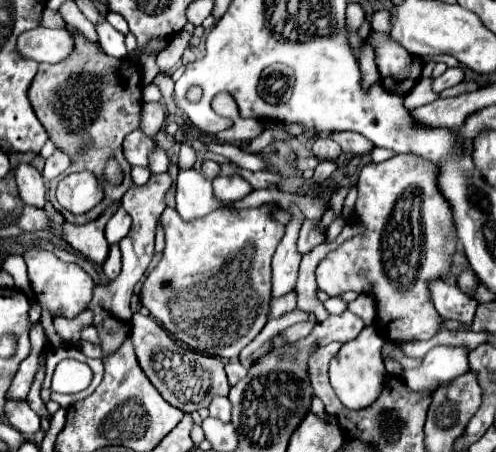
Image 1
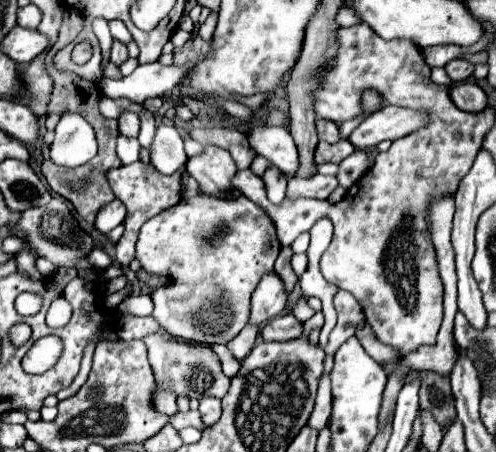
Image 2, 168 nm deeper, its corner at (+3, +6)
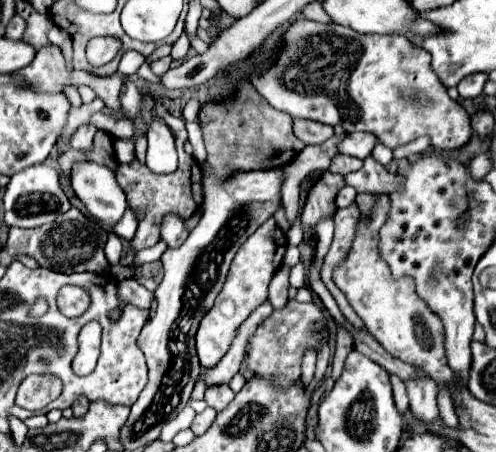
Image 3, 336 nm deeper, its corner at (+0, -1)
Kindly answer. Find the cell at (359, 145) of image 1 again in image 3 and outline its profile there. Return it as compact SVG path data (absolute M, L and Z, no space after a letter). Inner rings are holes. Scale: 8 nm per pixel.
M294 119L294 135L302 139L306 145L324 143L334 135L334 129L326 123L310 121L310 119Z

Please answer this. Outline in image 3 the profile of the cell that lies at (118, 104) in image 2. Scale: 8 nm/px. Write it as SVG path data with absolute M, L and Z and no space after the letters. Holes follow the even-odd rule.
M98 97L92 103L84 103L80 107L72 107L70 117L68 117L68 125L66 125L66 131L62 133L62 137L70 137L72 131L76 131L76 127L86 125L88 119L90 119L90 115L98 113L102 107L104 107L104 101L98 99Z

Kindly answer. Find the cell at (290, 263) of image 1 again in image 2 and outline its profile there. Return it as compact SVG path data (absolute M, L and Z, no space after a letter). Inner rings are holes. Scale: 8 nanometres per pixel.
M277 272L265 274L251 298L251 324L261 326L265 320L279 316L287 306L287 296L289 292L285 292Z

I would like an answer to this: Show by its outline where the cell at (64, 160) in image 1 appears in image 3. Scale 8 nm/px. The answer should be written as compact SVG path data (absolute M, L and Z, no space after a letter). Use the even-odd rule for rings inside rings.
M82 125L82 127L78 127L78 131L76 131L76 133L72 135L72 139L70 139L70 147L72 147L72 149L80 149L80 151L90 149L90 147L92 147L92 137L94 137L96 131L98 131L98 129L92 127L92 125Z

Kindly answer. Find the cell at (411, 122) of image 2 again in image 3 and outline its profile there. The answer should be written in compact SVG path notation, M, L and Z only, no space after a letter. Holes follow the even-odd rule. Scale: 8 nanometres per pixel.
M348 133L338 143L338 153L350 155L356 159L366 159L376 145L376 137L372 133Z

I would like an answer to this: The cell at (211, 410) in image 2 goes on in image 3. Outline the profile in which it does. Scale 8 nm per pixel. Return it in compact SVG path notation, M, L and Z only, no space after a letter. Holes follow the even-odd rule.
M206 407L202 413L198 413L198 415L194 417L192 425L190 425L190 429L194 431L194 435L202 435L202 433L206 433L208 427L212 425L214 417L216 417L216 411L214 411L212 407Z

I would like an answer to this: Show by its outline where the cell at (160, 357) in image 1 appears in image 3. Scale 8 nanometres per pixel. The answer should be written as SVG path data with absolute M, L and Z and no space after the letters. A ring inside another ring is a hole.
M216 385L206 389L206 401L216 411L222 411L232 399L234 399L234 391L228 385Z

